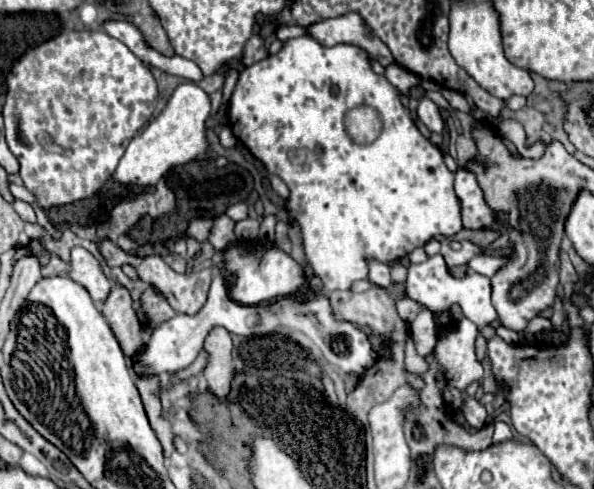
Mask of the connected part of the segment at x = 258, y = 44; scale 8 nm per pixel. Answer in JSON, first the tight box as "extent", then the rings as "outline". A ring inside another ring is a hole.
{"extent":[241,35,267,67],"outline":[[[253,35],[253,37],[245,43],[241,63],[243,63],[245,67],[249,67],[249,65],[253,65],[253,63],[257,63],[257,61],[261,61],[261,59],[265,59],[265,57],[267,57],[267,49],[263,47],[263,39],[261,39],[259,35]]]}

